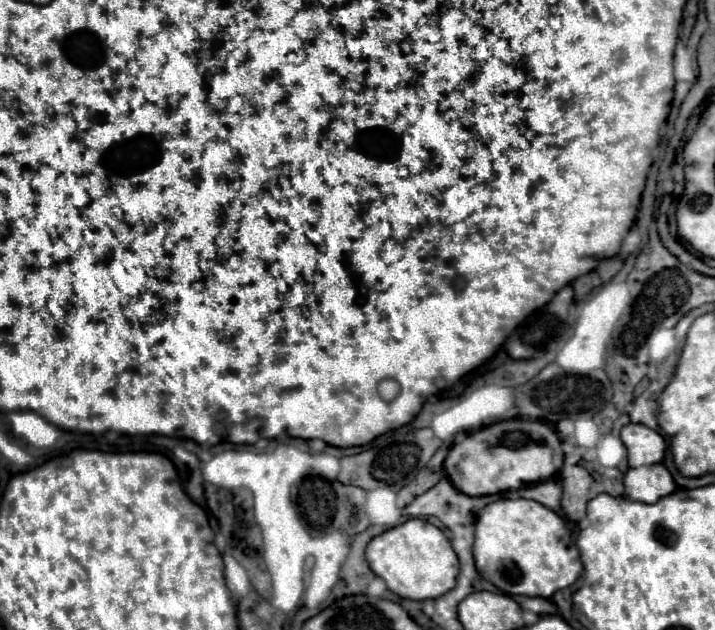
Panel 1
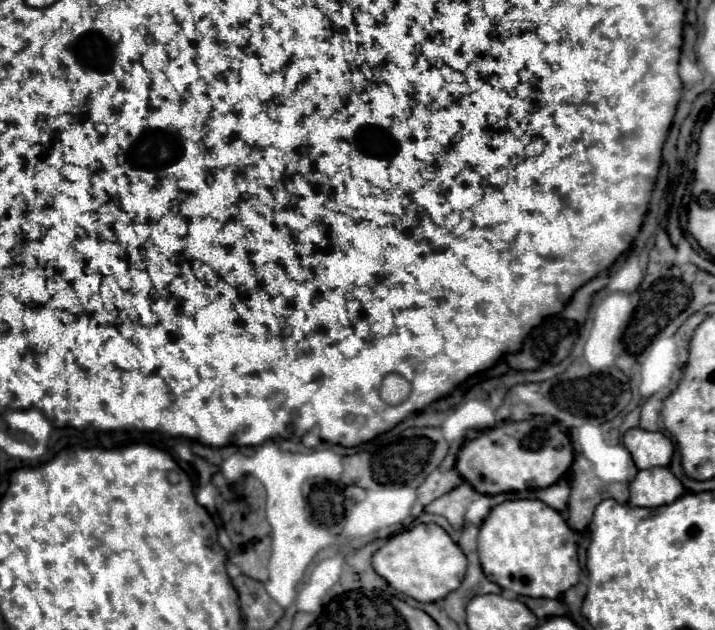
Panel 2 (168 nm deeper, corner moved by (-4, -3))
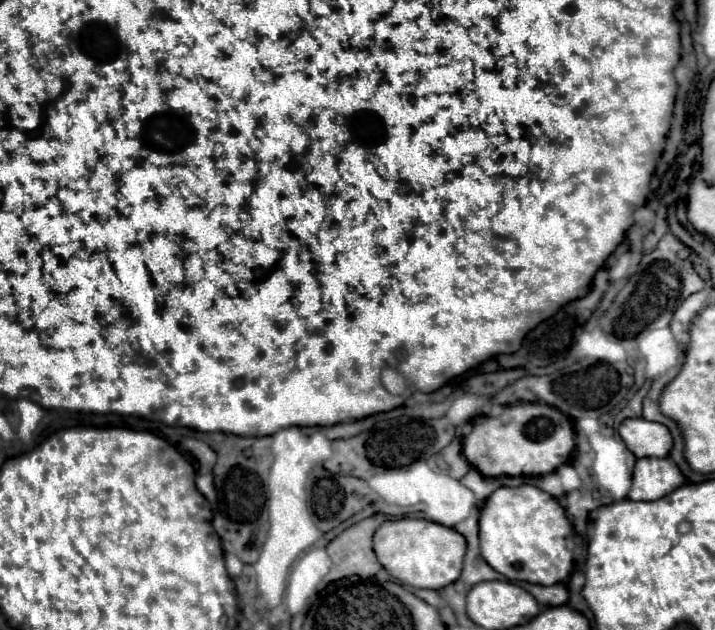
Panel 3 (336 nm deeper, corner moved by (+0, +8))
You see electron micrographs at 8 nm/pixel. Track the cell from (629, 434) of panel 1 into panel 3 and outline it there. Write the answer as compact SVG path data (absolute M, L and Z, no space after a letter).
M625 419L619 427L619 435L637 459L667 457L673 447L669 429L661 423L651 423L647 419Z

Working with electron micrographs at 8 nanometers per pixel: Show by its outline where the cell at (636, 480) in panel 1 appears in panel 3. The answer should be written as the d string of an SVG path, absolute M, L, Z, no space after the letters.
M669 457L637 459L633 469L633 485L629 491L629 499L657 501L659 497L673 493L683 483L685 483L683 473Z

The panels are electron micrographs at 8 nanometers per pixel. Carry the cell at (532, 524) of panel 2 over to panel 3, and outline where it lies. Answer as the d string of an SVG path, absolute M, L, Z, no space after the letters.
M519 485L519 487L499 487L497 491L493 491L489 495L489 499L485 501L483 509L481 509L481 517L479 517L479 539L481 539L481 553L485 557L485 561L501 575L505 575L507 579L511 581L529 581L529 583L537 583L537 585L555 585L555 583L565 583L569 579L571 573L567 573L567 569L573 569L573 537L575 537L575 531L573 531L573 525L569 523L569 519L565 517L565 509L557 503L555 497L551 497L549 493L541 491L539 487L535 485Z

